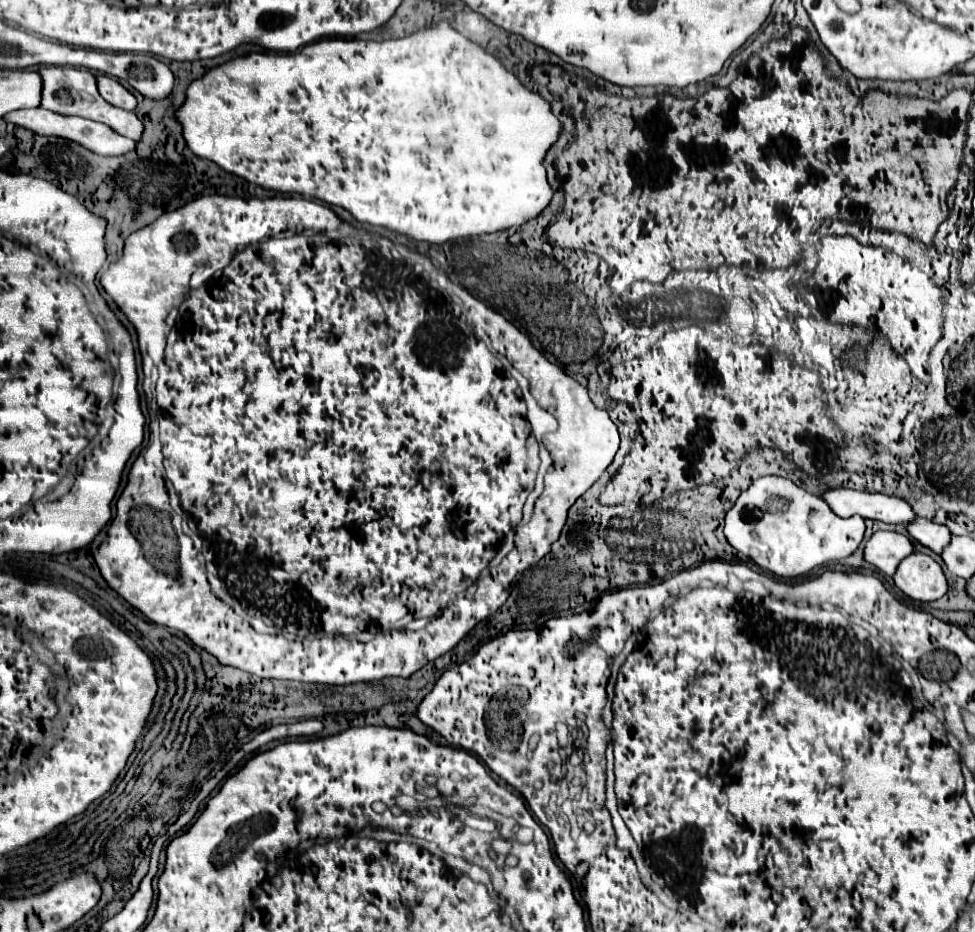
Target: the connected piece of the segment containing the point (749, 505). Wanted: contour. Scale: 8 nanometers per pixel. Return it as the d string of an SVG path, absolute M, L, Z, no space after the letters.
M761 477L739 495L725 515L725 539L755 565L777 577L801 577L815 567L849 557L863 541L861 517L837 517L825 501L785 477Z

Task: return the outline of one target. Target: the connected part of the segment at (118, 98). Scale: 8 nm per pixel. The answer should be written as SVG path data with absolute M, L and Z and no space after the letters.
M95 75L95 81L97 81L97 89L99 89L101 97L107 103L111 103L115 107L121 107L121 109L127 109L127 111L135 109L135 105L137 105L135 97L119 81L115 81L107 75Z

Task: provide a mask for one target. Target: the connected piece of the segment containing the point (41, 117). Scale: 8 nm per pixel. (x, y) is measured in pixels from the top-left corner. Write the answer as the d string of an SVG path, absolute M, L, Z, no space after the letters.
M19 109L19 111L11 111L3 117L5 123L13 123L17 127L29 129L35 135L41 137L63 137L69 139L73 143L79 143L83 149L91 151L91 153L99 153L99 155L125 155L129 151L133 151L133 147L137 145L137 141L131 141L127 137L119 137L113 129L107 129L105 125L99 125L97 121L87 121L83 117L63 117L59 113L51 113L47 109Z

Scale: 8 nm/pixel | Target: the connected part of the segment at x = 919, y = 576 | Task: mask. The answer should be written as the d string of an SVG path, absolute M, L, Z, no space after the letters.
M911 553L905 557L893 581L913 601L935 601L947 593L947 579L941 565L925 553Z

